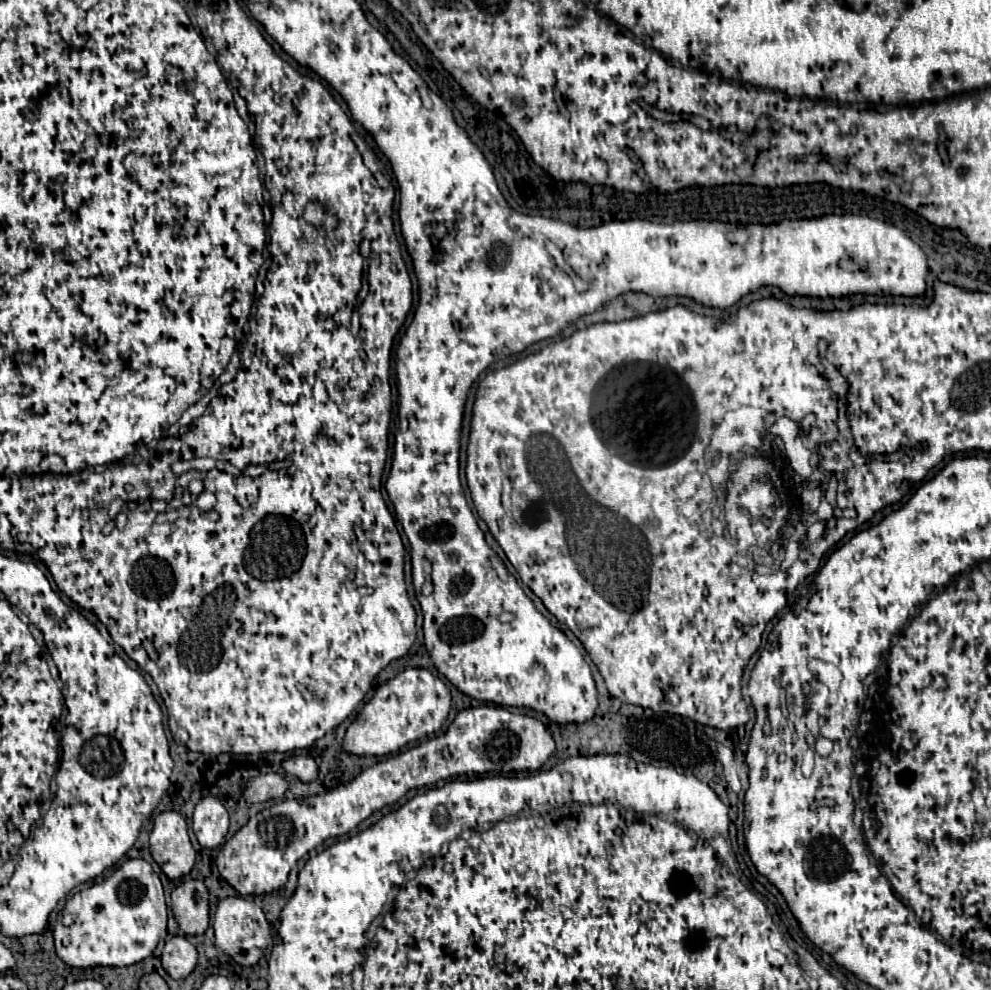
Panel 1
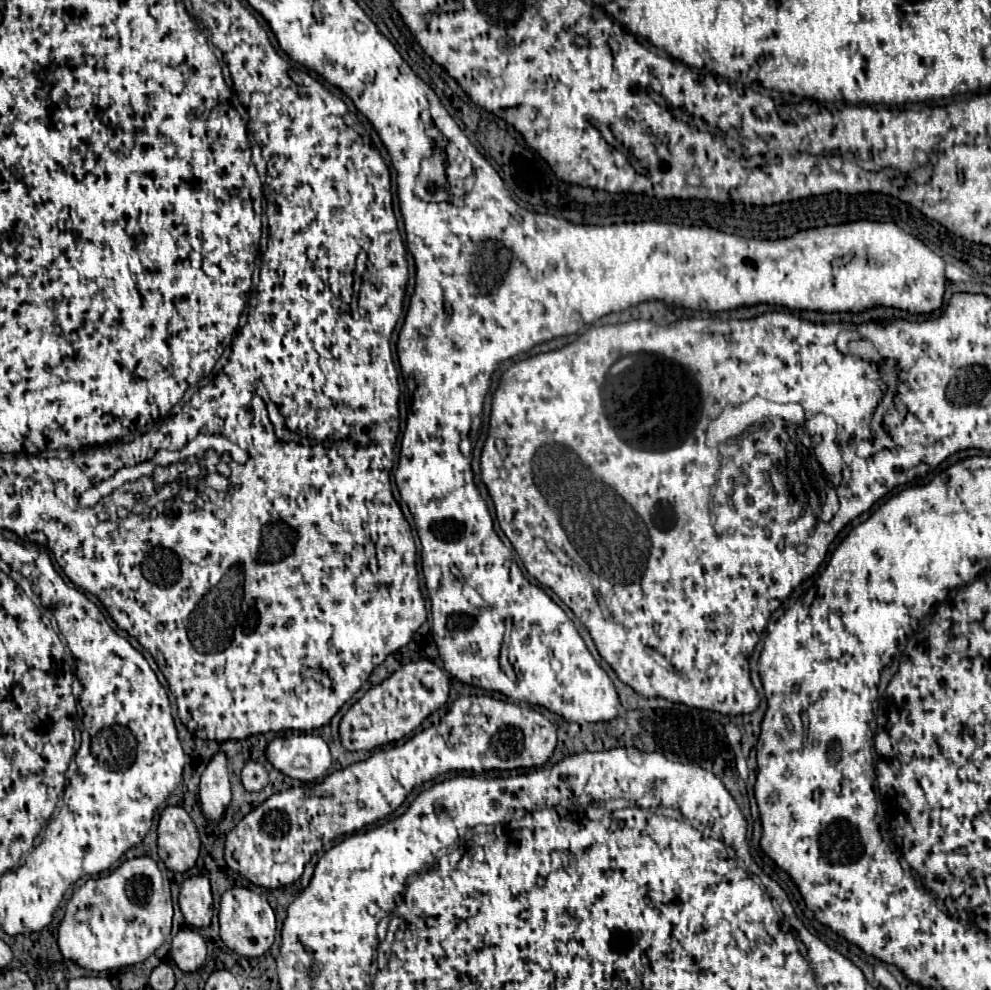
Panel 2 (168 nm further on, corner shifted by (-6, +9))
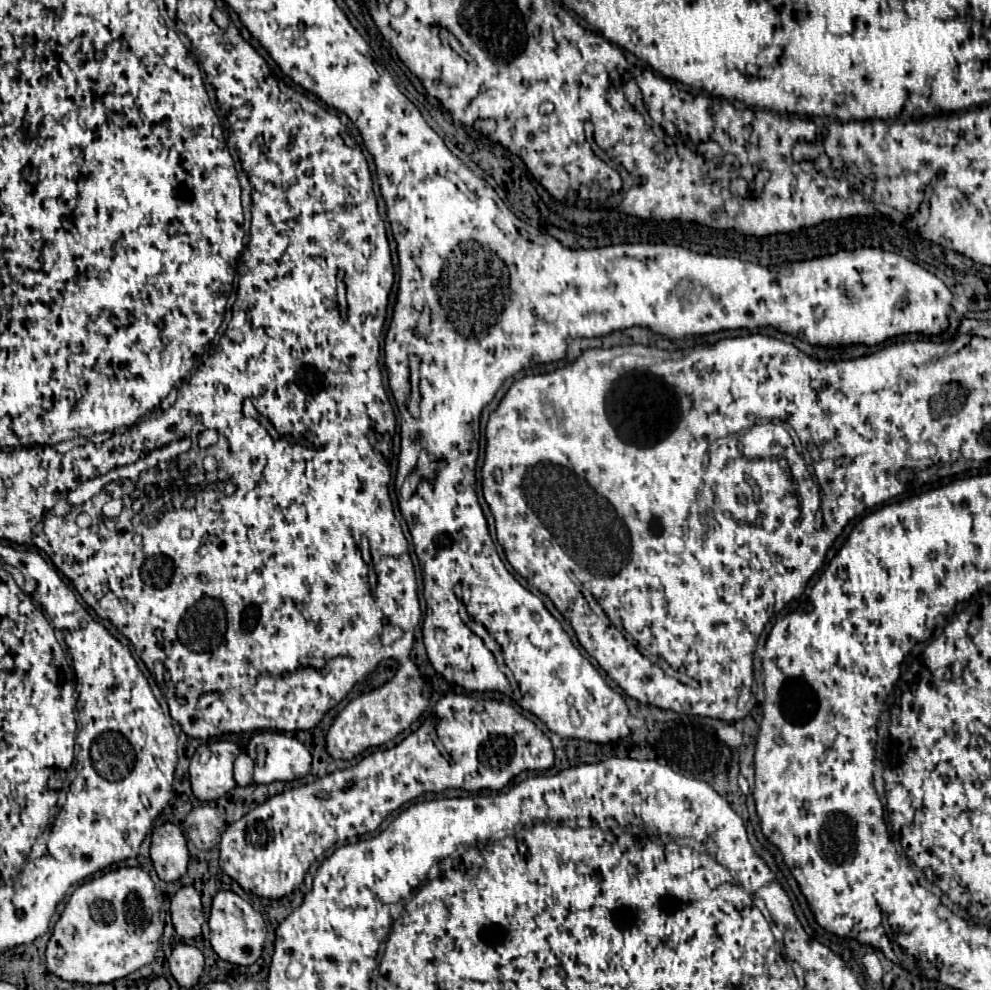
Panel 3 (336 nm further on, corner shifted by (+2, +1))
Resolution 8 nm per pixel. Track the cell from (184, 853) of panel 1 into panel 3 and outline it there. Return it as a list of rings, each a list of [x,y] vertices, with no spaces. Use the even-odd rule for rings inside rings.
[[[164,822],[152,832],[150,858],[158,878],[164,882],[174,882],[186,874],[188,846],[182,830],[176,824]]]

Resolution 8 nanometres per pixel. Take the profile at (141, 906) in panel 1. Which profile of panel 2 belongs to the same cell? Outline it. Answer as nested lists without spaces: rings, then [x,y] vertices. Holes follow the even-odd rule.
[[[148,856],[130,858],[110,874],[90,878],[66,904],[58,928],[62,956],[92,972],[144,962],[170,938],[172,898],[166,886],[170,886],[168,878]]]

